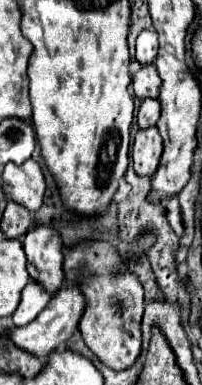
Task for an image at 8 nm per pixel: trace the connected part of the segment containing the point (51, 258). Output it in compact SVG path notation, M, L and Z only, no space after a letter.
M49 225L33 227L23 241L27 255L27 273L47 293L57 293L63 287L63 243L57 231Z

